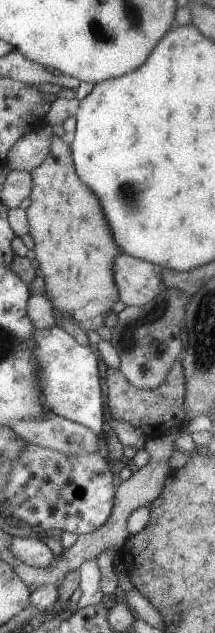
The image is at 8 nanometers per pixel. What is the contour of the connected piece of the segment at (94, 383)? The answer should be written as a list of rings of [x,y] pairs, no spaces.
[[[57,326],[33,329],[35,359],[39,361],[39,401],[52,415],[80,423],[103,438],[107,428],[103,420],[103,395],[99,380],[99,357],[89,344],[79,345],[75,338]]]

